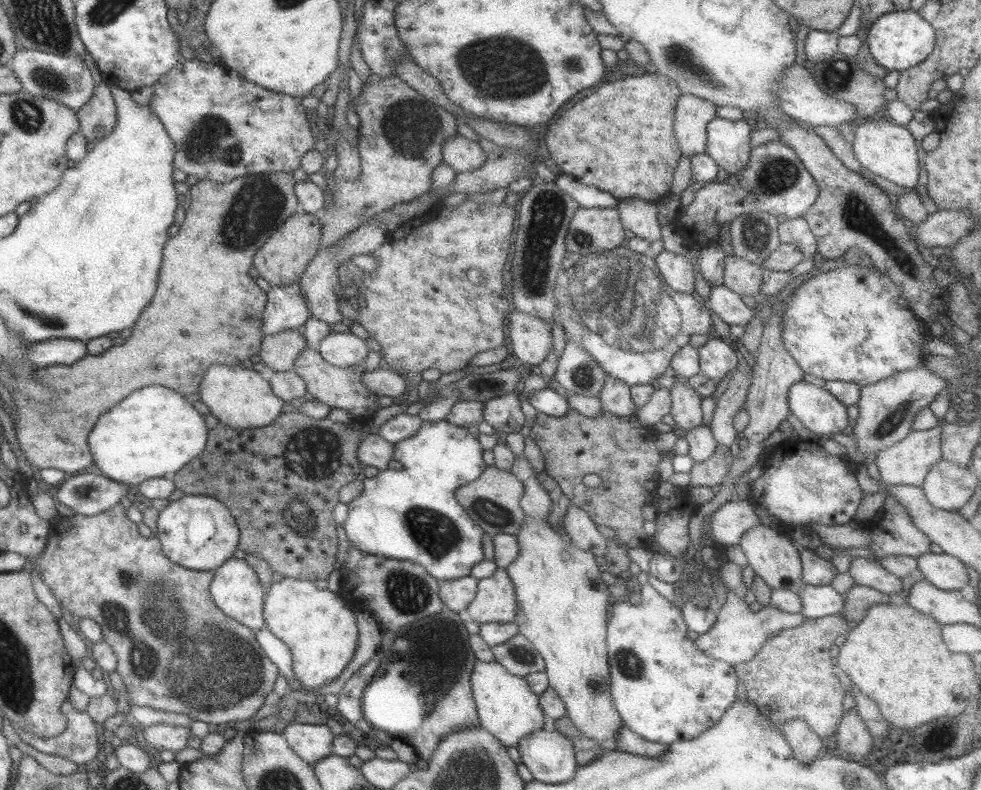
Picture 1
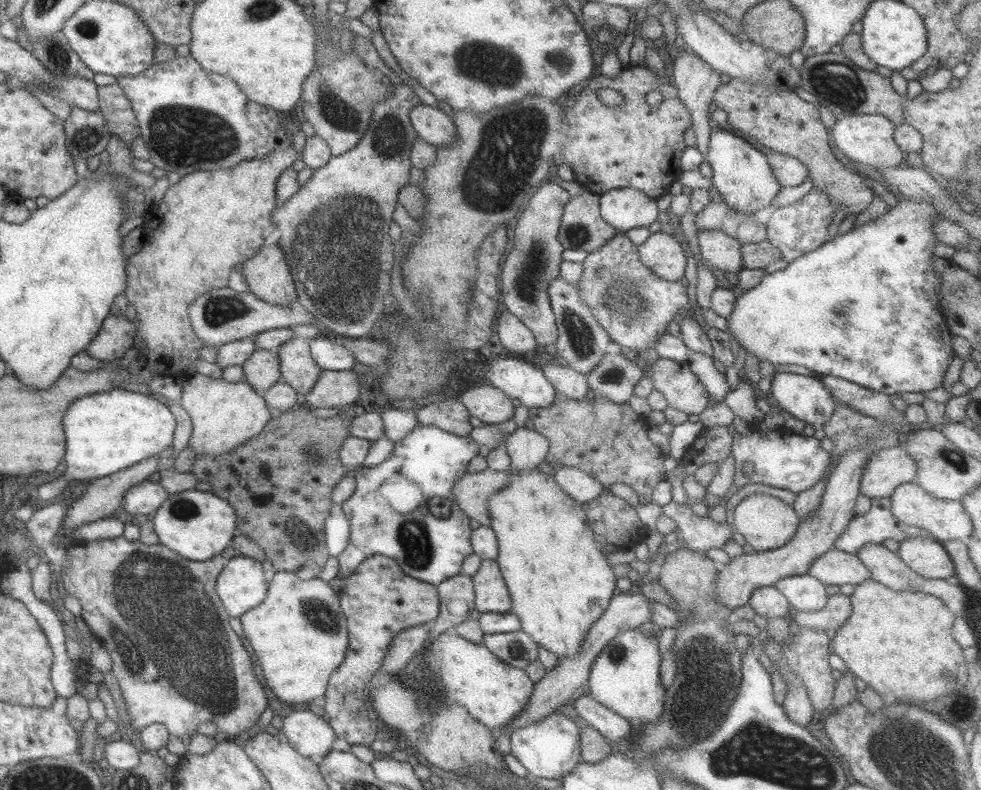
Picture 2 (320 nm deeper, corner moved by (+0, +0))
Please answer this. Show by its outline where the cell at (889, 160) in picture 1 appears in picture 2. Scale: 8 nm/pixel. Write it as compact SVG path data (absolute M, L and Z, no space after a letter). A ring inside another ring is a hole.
M863 114L836 118L831 132L834 144L840 148L842 154L854 162L868 164L880 170L898 167L904 160L904 152L900 150L893 137L896 127L896 124L881 114Z

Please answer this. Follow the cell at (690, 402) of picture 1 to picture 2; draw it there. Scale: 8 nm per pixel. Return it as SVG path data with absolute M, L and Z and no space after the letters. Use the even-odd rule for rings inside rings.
M659 356L653 361L647 376L674 410L700 416L710 406L709 392L690 370L688 362L681 363Z

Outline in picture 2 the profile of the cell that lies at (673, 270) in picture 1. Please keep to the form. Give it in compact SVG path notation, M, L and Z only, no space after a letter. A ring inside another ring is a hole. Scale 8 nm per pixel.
M658 231L639 246L641 262L663 280L680 281L688 258L676 237Z

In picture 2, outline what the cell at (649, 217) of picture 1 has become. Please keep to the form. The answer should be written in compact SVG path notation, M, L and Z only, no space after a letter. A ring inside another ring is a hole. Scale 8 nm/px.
M630 187L602 193L600 212L602 218L620 232L634 227L648 227L664 217L658 208L657 199Z

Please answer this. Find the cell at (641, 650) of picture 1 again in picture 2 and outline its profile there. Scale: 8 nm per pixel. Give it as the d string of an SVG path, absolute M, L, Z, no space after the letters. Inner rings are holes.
M636 629L626 630L618 636L615 636L605 647L604 650L596 657L593 662L593 668L589 674L587 682L588 692L604 706L616 712L620 716L627 718L634 726L640 726L646 722L655 723L656 718L660 716L664 708L664 684L668 686L669 682L660 678L660 665L662 658L658 652L658 638L647 636Z

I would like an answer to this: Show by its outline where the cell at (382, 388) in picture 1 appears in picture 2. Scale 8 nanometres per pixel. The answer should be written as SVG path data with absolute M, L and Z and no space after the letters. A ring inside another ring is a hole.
M353 370L324 371L306 394L306 403L313 408L341 408L360 398L359 377Z

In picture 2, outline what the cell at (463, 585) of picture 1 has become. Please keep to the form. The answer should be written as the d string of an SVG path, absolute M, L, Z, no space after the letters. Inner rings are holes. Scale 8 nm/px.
M462 573L454 575L437 585L437 591L440 610L437 619L431 623L428 640L434 640L446 630L455 628L470 618L475 609L475 588L471 576Z

